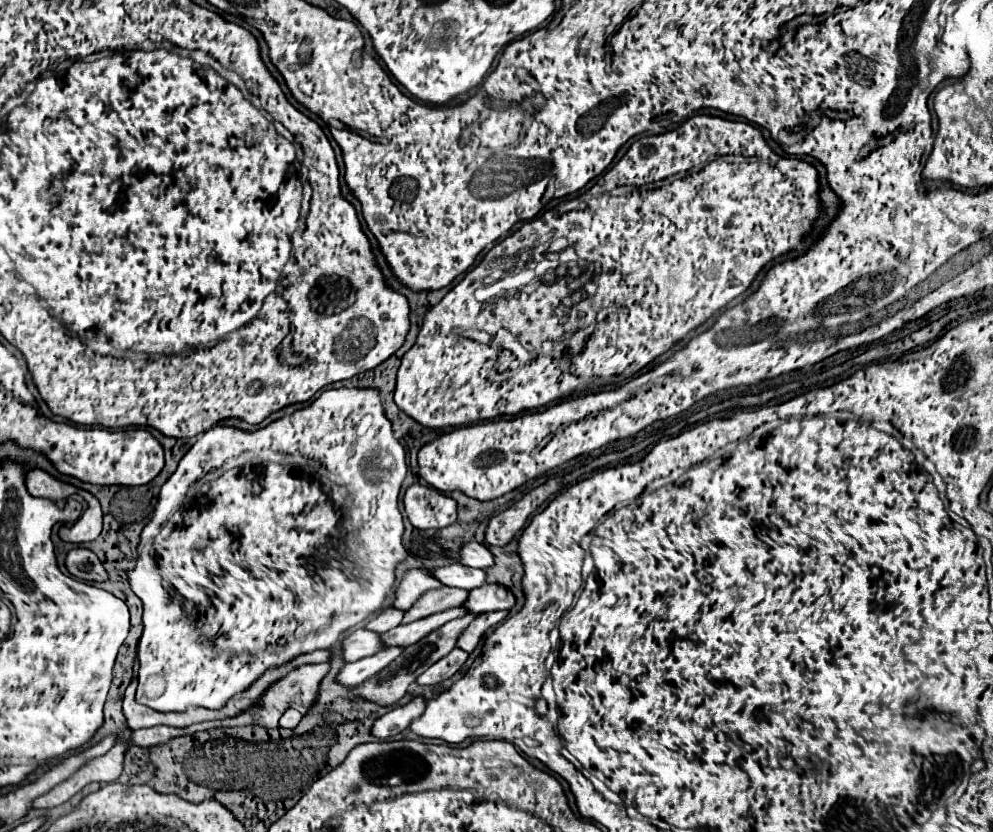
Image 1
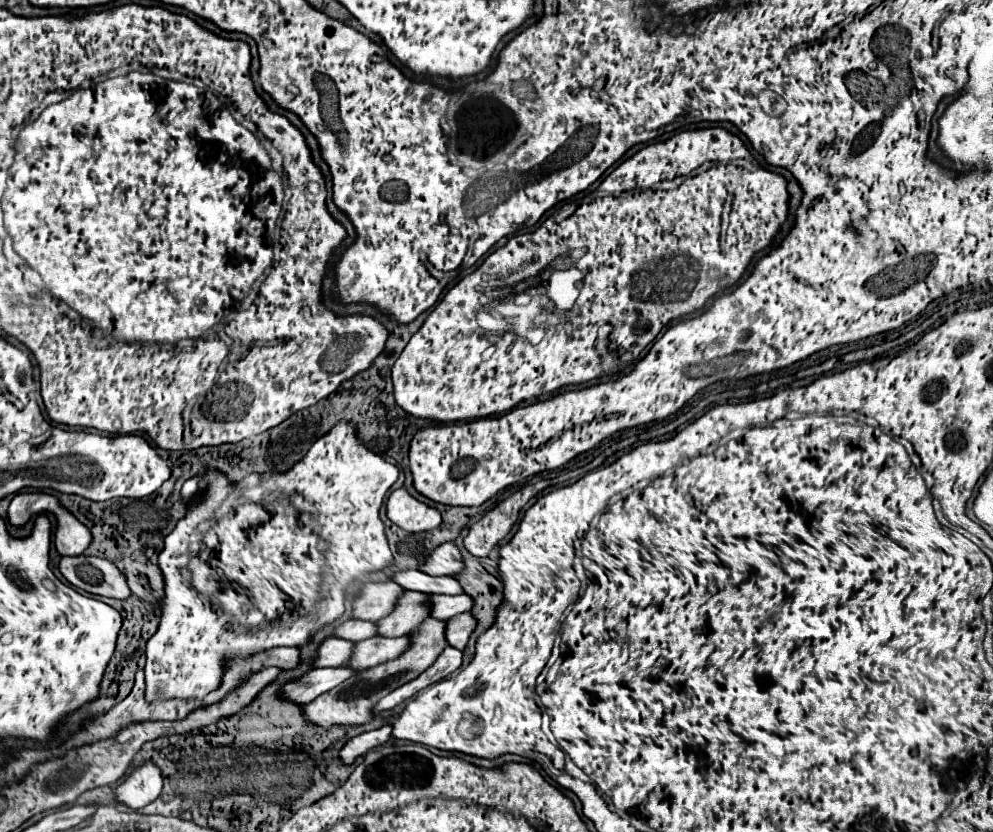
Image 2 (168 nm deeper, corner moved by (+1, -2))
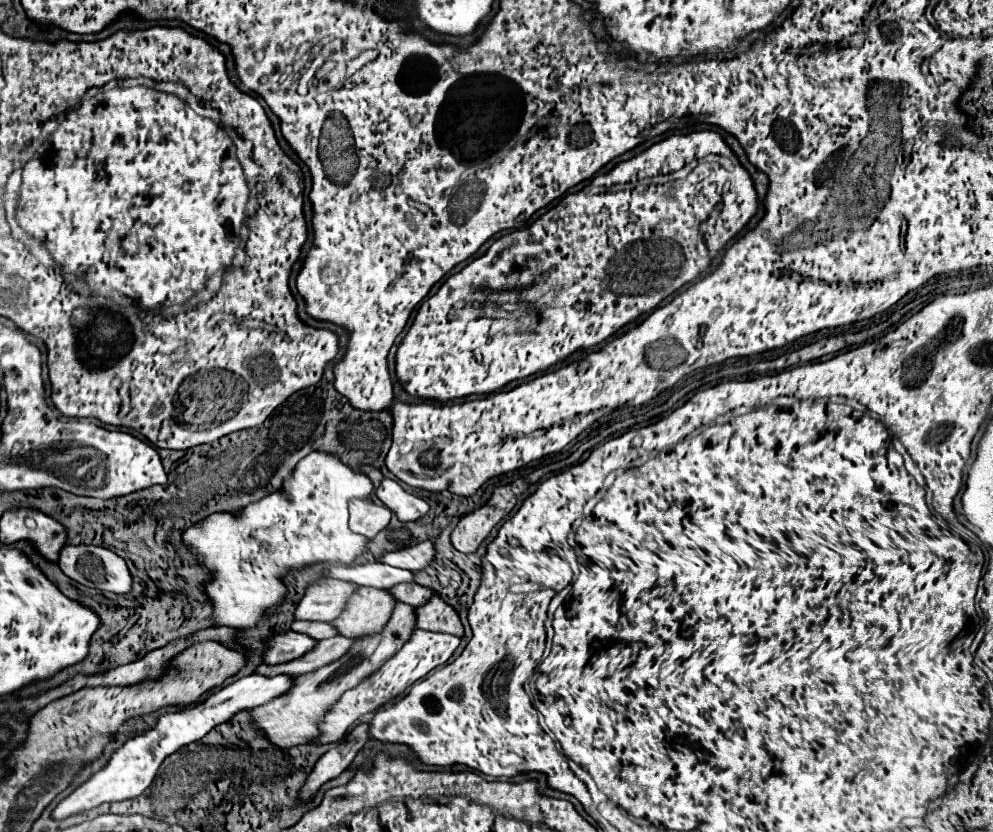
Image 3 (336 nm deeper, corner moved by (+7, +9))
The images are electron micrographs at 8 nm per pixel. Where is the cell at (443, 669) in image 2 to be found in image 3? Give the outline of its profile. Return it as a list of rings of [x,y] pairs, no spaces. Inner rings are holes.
[[[414,629],[410,641],[390,659],[386,661],[372,677],[368,677],[366,681],[362,681],[358,687],[346,691],[338,703],[334,705],[334,709],[326,715],[326,719],[320,725],[320,735],[316,737],[318,743],[332,743],[344,737],[344,733],[364,715],[370,711],[376,711],[378,707],[382,707],[386,701],[402,695],[414,681],[422,679],[424,675],[428,675],[432,669],[436,669],[438,665],[444,665],[452,653],[456,651],[456,647],[460,645],[460,637],[454,635],[446,635],[446,633],[432,633],[432,631],[422,631],[422,629]]]

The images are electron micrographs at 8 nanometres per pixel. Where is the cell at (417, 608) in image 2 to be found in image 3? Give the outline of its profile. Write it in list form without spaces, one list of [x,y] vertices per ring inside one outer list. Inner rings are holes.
[[[360,587],[350,597],[344,613],[334,619],[332,625],[346,637],[380,633],[380,629],[384,629],[384,625],[392,617],[394,605],[396,597],[392,597],[388,589]]]

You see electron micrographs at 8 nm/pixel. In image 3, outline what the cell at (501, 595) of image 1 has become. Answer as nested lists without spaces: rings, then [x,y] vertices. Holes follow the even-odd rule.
[[[400,583],[400,585],[392,587],[390,591],[396,595],[398,601],[404,601],[412,607],[420,607],[420,605],[424,605],[424,601],[438,595],[438,591],[424,587],[424,585],[418,585],[418,583]]]

